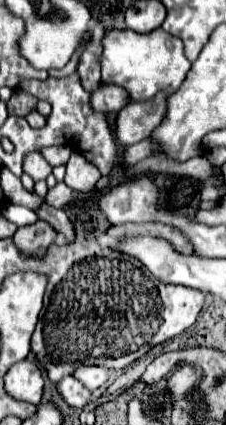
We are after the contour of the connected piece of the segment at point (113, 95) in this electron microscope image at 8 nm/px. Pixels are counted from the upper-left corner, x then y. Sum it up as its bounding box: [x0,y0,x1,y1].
[92,84,130,112]

